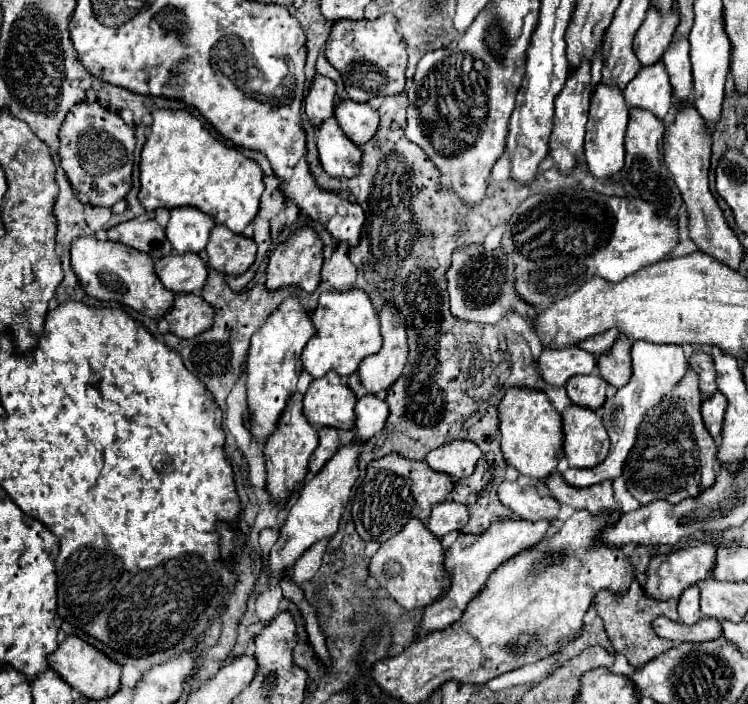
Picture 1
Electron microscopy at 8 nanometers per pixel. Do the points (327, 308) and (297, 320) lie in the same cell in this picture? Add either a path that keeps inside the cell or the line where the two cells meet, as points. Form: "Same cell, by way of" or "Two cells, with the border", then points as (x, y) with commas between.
Two cells, with the border (303, 370), (300, 356), (308, 340), (311, 340), (315, 334), (311, 315)

